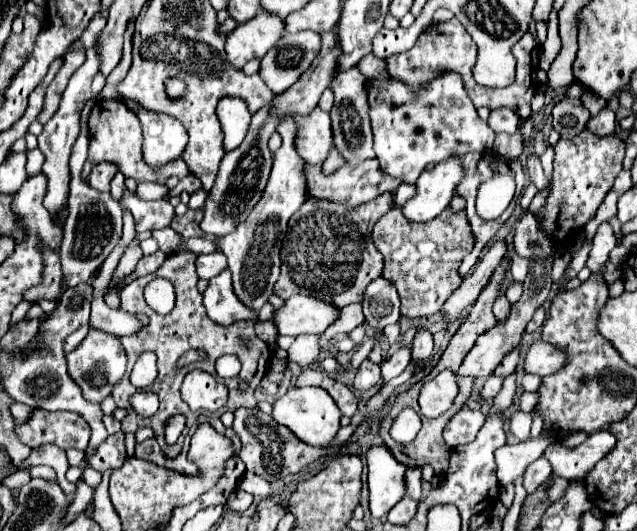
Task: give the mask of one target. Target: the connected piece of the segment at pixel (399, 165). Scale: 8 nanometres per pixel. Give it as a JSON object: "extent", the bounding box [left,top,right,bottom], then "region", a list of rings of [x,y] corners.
{"extent":[368,71,494,183],"region":[[[442,71],[414,91],[402,79],[368,79],[368,115],[374,131],[374,151],[380,169],[404,183],[416,183],[428,163],[440,163],[452,155],[492,149],[494,131],[482,121],[472,105],[462,77],[456,71]]]}

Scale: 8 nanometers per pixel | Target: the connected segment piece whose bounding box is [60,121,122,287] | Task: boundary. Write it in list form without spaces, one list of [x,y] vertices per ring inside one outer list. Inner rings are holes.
[[[82,121],[80,137],[76,139],[70,155],[70,197],[68,207],[70,215],[64,225],[64,239],[60,245],[60,261],[64,269],[64,285],[76,287],[80,283],[86,283],[104,263],[104,259],[110,255],[110,251],[118,245],[122,237],[122,205],[116,201],[110,193],[100,193],[92,187],[88,187],[82,181],[82,167],[86,163],[90,133],[88,123]]]

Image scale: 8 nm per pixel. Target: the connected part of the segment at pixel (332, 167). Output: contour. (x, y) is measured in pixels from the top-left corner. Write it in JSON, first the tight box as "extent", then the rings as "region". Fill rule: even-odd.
{"extent":[322,149,344,175],"region":[[[332,149],[332,155],[328,155],[328,159],[326,159],[324,165],[322,165],[322,173],[324,173],[324,175],[334,173],[342,163],[344,163],[344,159],[340,157],[340,153],[338,153],[336,149]]]}

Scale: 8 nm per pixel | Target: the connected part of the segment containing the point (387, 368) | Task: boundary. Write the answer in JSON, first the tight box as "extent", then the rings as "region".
{"extent":[382,347,410,385],"region":[[[410,347],[396,351],[390,359],[382,363],[382,385],[386,385],[392,377],[400,375],[410,363]]]}

